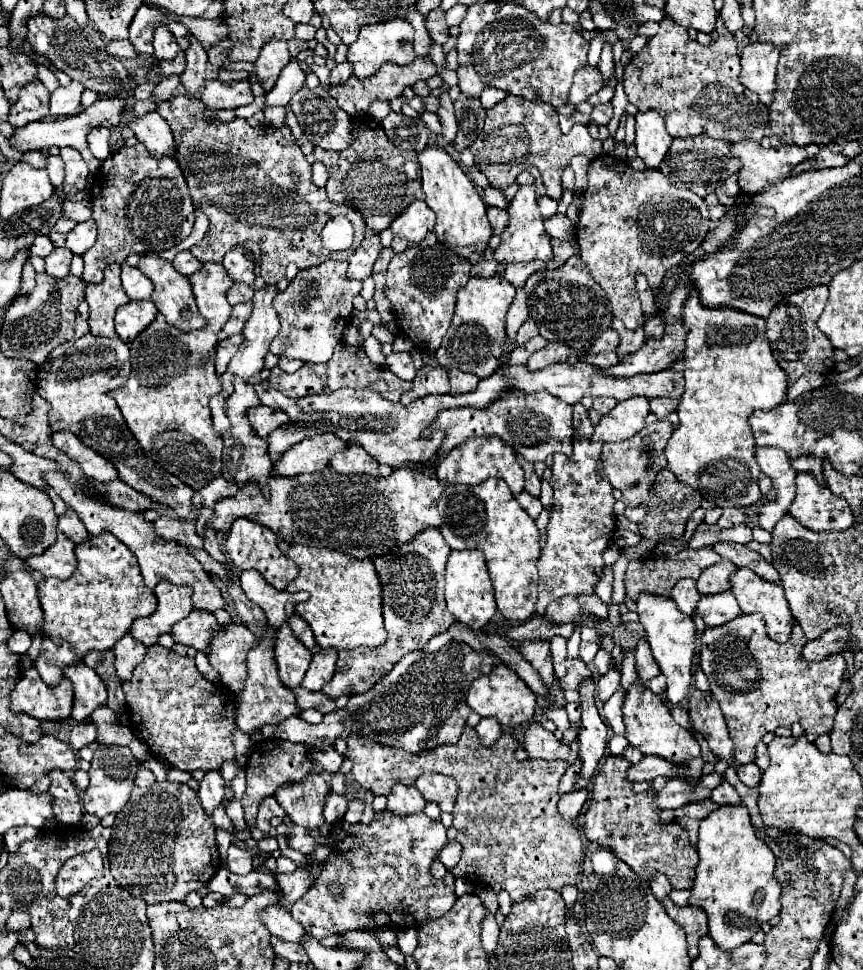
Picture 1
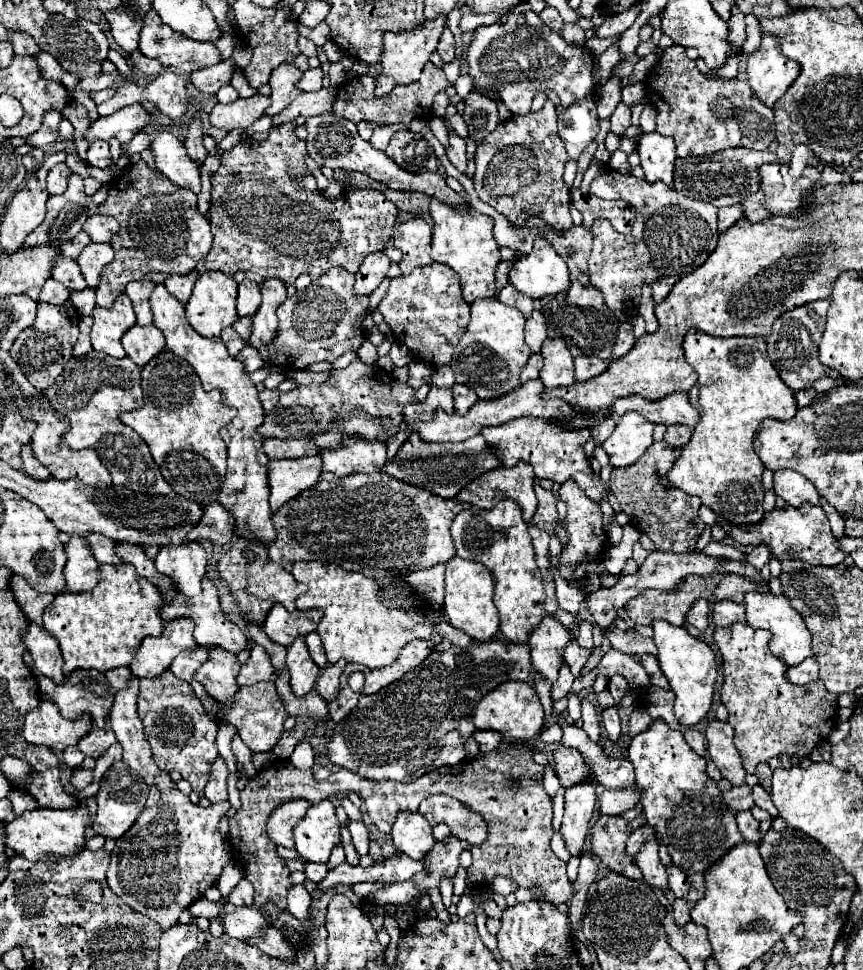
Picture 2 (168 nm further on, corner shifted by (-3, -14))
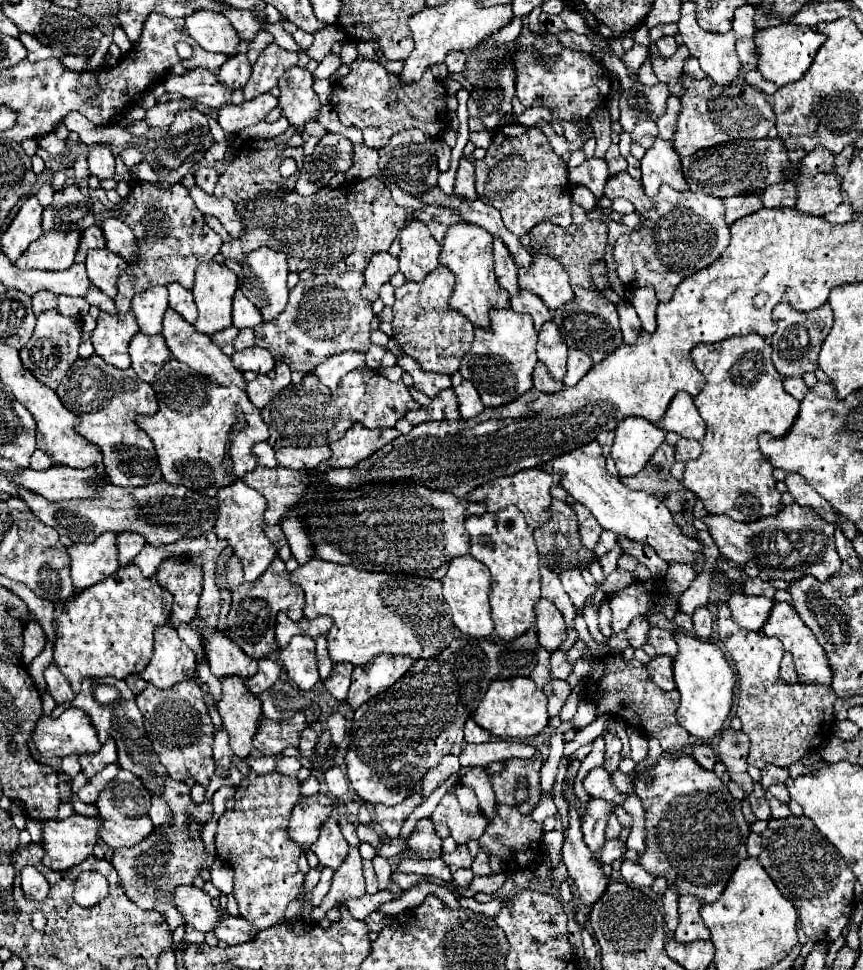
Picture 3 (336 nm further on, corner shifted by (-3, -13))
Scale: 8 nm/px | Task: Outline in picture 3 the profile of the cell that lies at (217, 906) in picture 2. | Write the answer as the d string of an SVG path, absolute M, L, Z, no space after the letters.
M157 903L154 910L166 915L166 922L171 932L174 932L177 927L184 925L184 918L171 903Z

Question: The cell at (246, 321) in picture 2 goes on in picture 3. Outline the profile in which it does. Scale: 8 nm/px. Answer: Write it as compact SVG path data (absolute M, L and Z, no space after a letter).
M242 329L238 333L238 337L234 339L234 349L244 351L248 347L254 347L254 331L252 329Z

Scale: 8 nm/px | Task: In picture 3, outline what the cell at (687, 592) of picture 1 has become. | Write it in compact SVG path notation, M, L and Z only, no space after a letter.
M700 607L692 615L694 621L694 635L700 639L708 639L712 635L712 615L708 607Z

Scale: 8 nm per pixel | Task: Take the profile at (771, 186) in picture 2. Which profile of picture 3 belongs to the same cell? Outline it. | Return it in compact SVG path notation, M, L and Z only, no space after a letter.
M823 146L806 154L806 159L800 163L804 173L792 177L798 189L798 211L822 217L842 203L842 189L834 166L835 155Z

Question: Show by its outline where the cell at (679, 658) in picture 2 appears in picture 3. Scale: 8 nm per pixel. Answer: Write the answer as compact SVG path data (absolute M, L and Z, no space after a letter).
M678 633L676 643L678 655L674 657L674 681L676 689L682 695L676 719L690 735L700 739L714 739L722 731L734 703L734 687L736 687L734 671L730 669L718 645L710 641L700 641L692 635Z

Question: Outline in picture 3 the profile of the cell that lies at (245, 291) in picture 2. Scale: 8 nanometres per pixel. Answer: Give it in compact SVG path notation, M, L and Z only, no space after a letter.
M238 289L234 295L234 303L232 303L232 325L236 329L246 329L246 327L254 329L260 323L262 323L260 311L244 297L242 289Z

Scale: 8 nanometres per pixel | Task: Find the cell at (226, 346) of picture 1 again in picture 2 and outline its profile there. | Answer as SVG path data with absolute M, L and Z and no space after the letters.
M258 350L252 352L252 354L244 360L244 372L246 372L246 374L252 374L252 372L256 372L256 370L262 368L262 366L264 366L264 360L262 360L262 356L260 356Z

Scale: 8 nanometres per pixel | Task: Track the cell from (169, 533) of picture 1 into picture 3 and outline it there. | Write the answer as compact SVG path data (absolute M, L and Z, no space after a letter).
M164 561L156 573L158 583L174 595L172 605L172 627L190 623L196 617L200 593L202 593L202 573L192 569L192 565L176 565L176 561Z

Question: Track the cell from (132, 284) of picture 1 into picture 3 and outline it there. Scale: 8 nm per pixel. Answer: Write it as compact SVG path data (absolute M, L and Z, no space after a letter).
M158 285L148 289L146 293L138 293L132 301L132 311L142 333L158 335L162 331L164 313L168 311L168 289Z

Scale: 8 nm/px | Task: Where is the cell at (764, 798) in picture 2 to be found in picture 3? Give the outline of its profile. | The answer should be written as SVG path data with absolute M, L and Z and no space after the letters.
M768 795L766 799L768 799L768 803L770 803L772 817L776 817L776 819L782 819L782 817L788 817L788 815L792 815L792 811L790 811L790 807L788 807L786 803L778 801L778 799L776 799L776 797L772 797L772 795Z

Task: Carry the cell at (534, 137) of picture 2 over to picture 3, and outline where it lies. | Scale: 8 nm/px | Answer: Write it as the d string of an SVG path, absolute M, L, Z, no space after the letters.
M506 123L492 131L492 145L482 161L476 161L476 193L486 205L500 211L506 229L516 237L530 233L534 225L552 221L568 227L572 223L572 193L568 169L560 155L556 155L538 127L524 127L520 123Z

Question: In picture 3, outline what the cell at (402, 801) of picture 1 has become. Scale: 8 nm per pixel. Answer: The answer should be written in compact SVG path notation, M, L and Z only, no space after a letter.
M428 817L418 821L416 831L408 839L408 849L420 859L436 859L442 855L442 839L436 835Z

